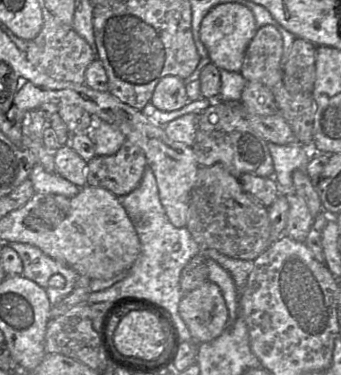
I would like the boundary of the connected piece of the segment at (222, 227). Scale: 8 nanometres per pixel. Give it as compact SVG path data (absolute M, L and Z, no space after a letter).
M218 163L199 167L190 193L187 221L186 227L195 242L200 245L200 252L202 249L215 249L230 258L254 261L274 242L268 208L246 193L240 185L239 178L231 175L222 164Z

